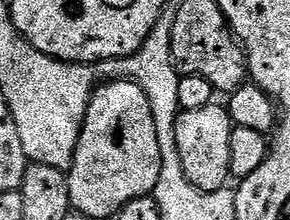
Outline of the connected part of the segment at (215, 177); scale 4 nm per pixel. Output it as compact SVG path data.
M224 104L199 107L199 111L183 111L175 123L175 138L187 179L198 191L219 191L230 184L231 135L235 126Z

